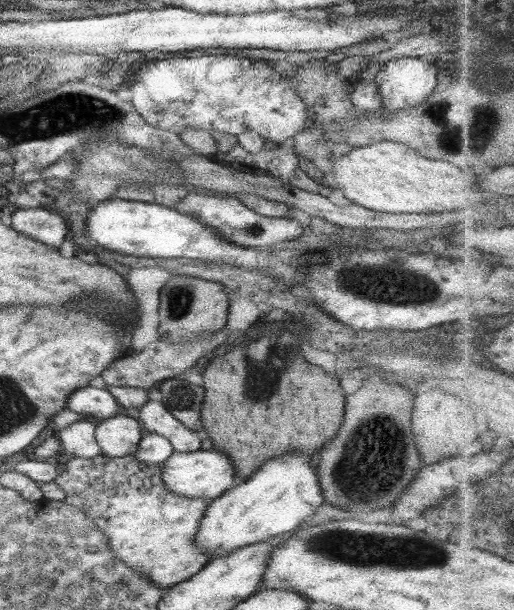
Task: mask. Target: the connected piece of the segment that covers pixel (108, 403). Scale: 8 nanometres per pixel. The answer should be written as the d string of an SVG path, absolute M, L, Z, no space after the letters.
M87 385L69 395L66 408L81 417L91 416L95 420L105 420L119 415L120 406L113 400L113 396L107 389Z

